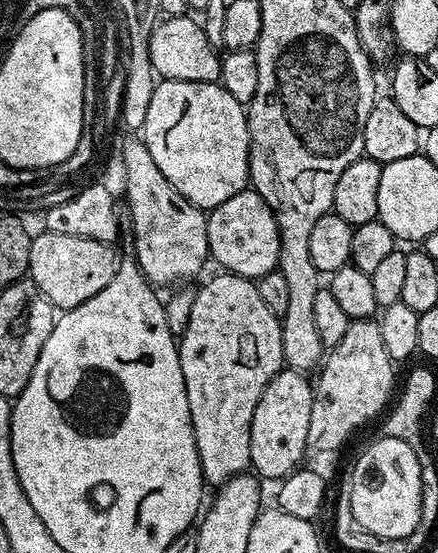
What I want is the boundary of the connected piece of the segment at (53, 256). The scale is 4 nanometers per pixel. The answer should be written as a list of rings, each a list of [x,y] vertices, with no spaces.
[[[38,231],[31,242],[28,279],[51,302],[54,309],[68,310],[83,306],[87,298],[95,298],[99,290],[111,282],[117,273],[118,253],[112,247],[95,238],[79,238],[75,234]]]

